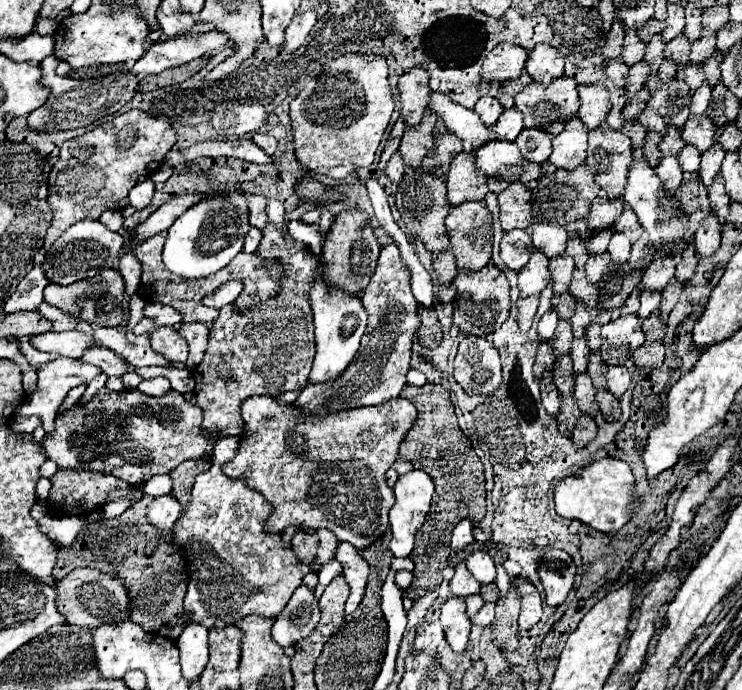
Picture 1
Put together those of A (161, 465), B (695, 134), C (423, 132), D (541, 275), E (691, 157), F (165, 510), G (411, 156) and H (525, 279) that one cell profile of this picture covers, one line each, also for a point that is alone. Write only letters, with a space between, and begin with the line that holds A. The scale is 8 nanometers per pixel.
A
B
C G
D H
E
F

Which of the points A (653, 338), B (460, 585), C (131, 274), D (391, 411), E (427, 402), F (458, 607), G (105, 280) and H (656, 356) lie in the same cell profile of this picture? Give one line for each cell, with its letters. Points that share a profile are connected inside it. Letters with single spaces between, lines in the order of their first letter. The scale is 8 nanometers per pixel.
A H
B
C
D
E
F
G

